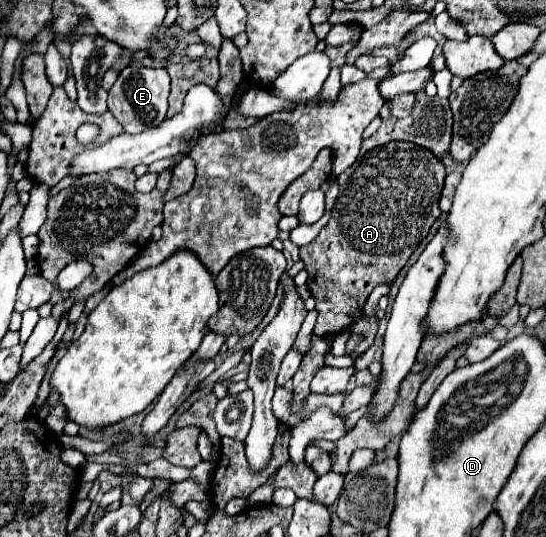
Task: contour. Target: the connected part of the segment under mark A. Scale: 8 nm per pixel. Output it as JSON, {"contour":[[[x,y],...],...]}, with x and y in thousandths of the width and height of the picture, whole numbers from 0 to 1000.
{"contour":[[[712,264],[705,272],[690,272],[683,279],[676,279],[668,291],[661,291],[647,309],[639,309],[639,317],[632,317],[628,324],[617,328],[617,339],[621,339],[621,365],[614,372],[614,384],[610,384],[610,395],[606,395],[606,410],[599,413],[599,421],[592,421],[592,428],[584,432],[584,439],[562,454],[562,458],[551,458],[551,484],[559,488],[559,503],[566,507],[566,540],[573,547],[573,555],[581,559],[581,581],[584,581],[584,592],[581,592],[581,603],[577,603],[577,618],[584,622],[584,628],[614,626],[630,615],[643,615],[647,603],[654,596],[661,596],[665,588],[665,570],[668,570],[668,559],[672,551],[679,547],[679,540],[694,529],[716,529],[731,503],[745,492],[749,477],[760,469],[760,462],[771,454],[771,447],[786,436],[793,413],[804,406],[808,391],[804,391],[804,365],[808,365],[808,354],[811,354],[811,335],[815,335],[815,309],[811,302],[786,279],[771,276],[771,272],[753,272],[753,264]]]}

